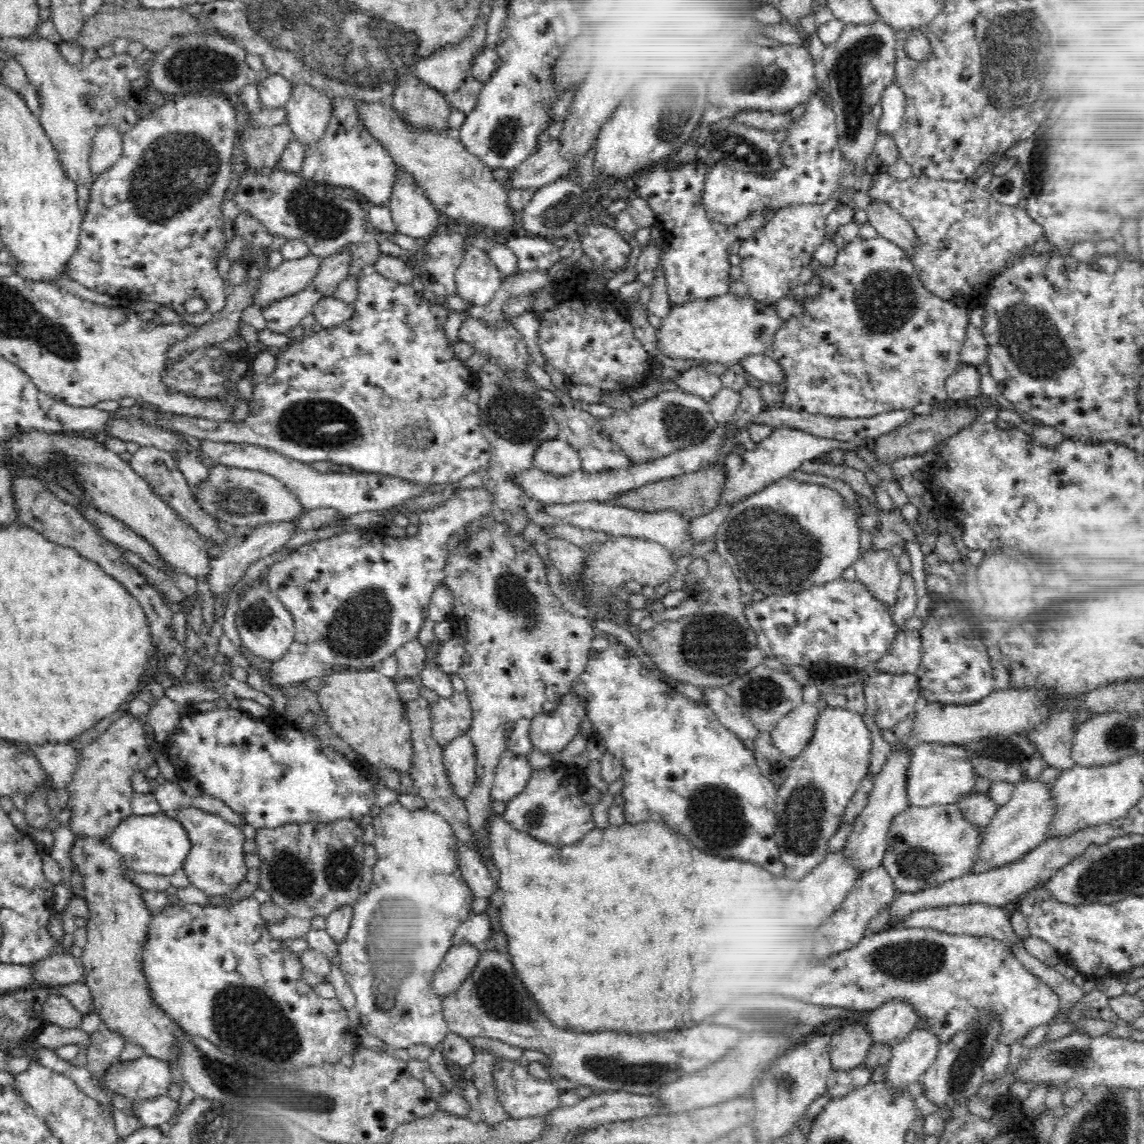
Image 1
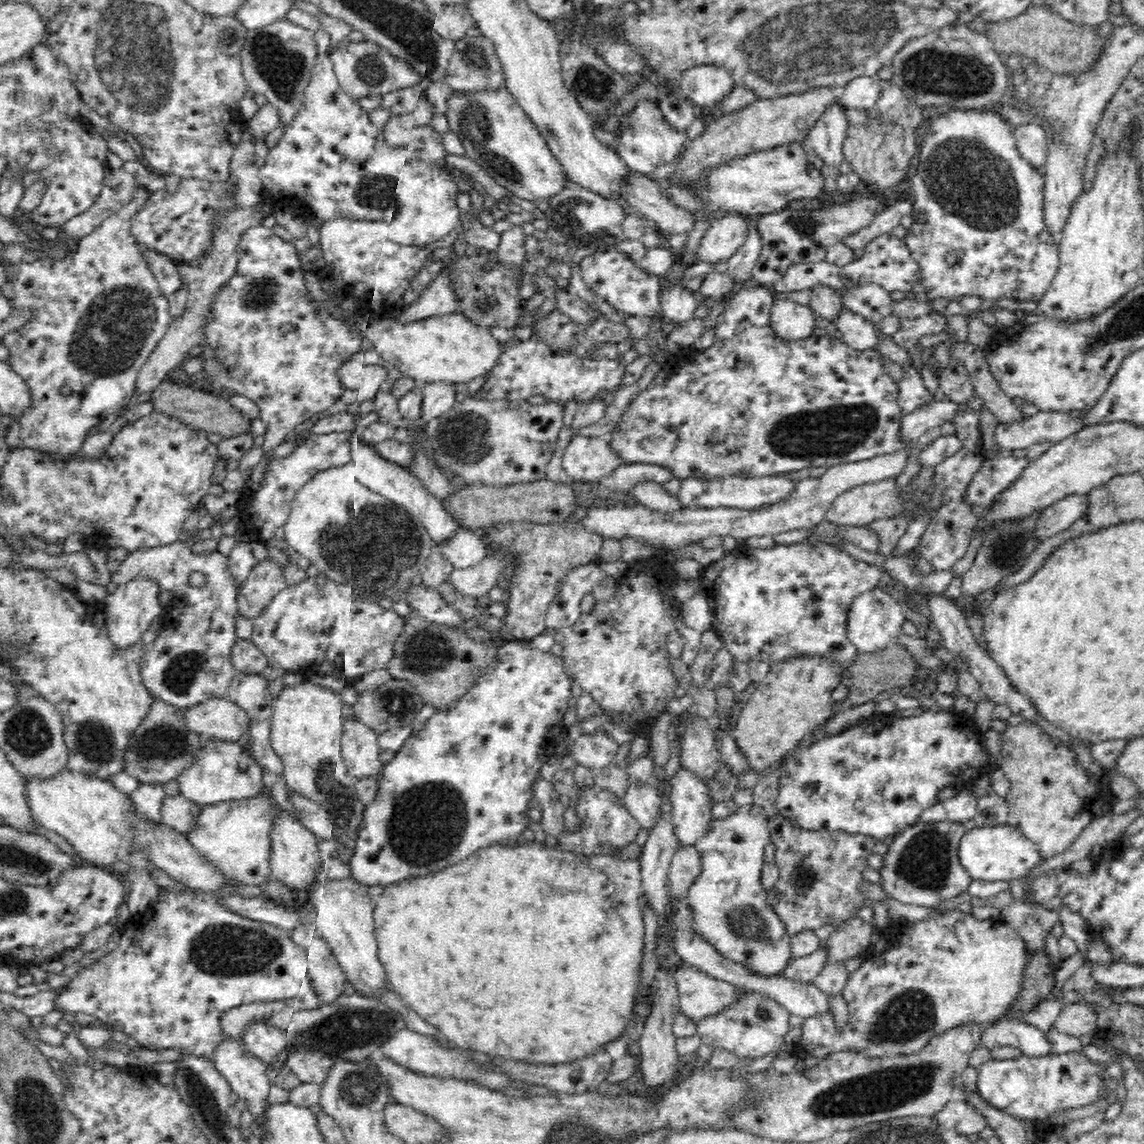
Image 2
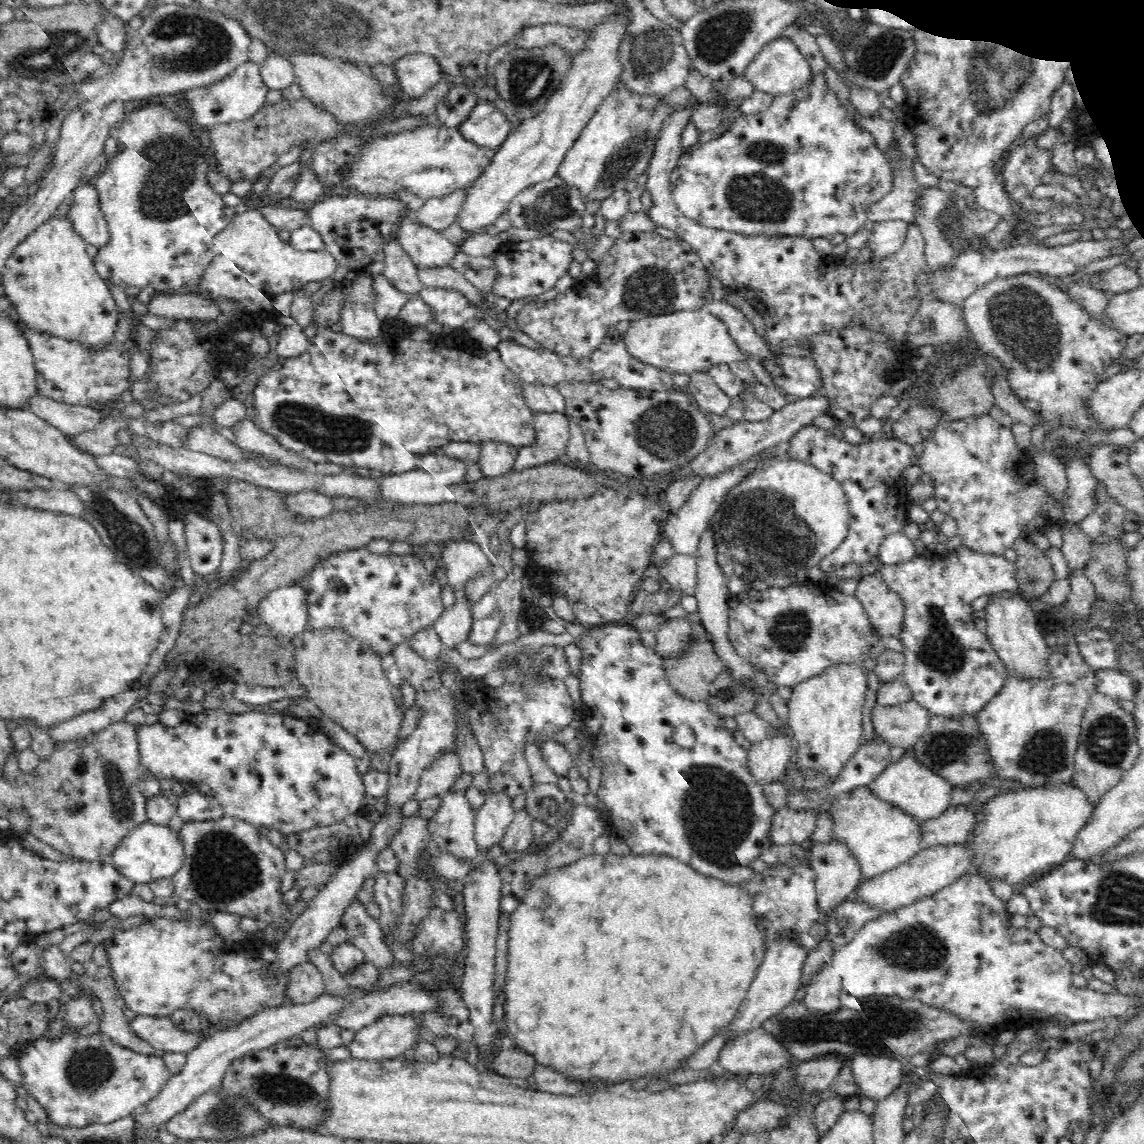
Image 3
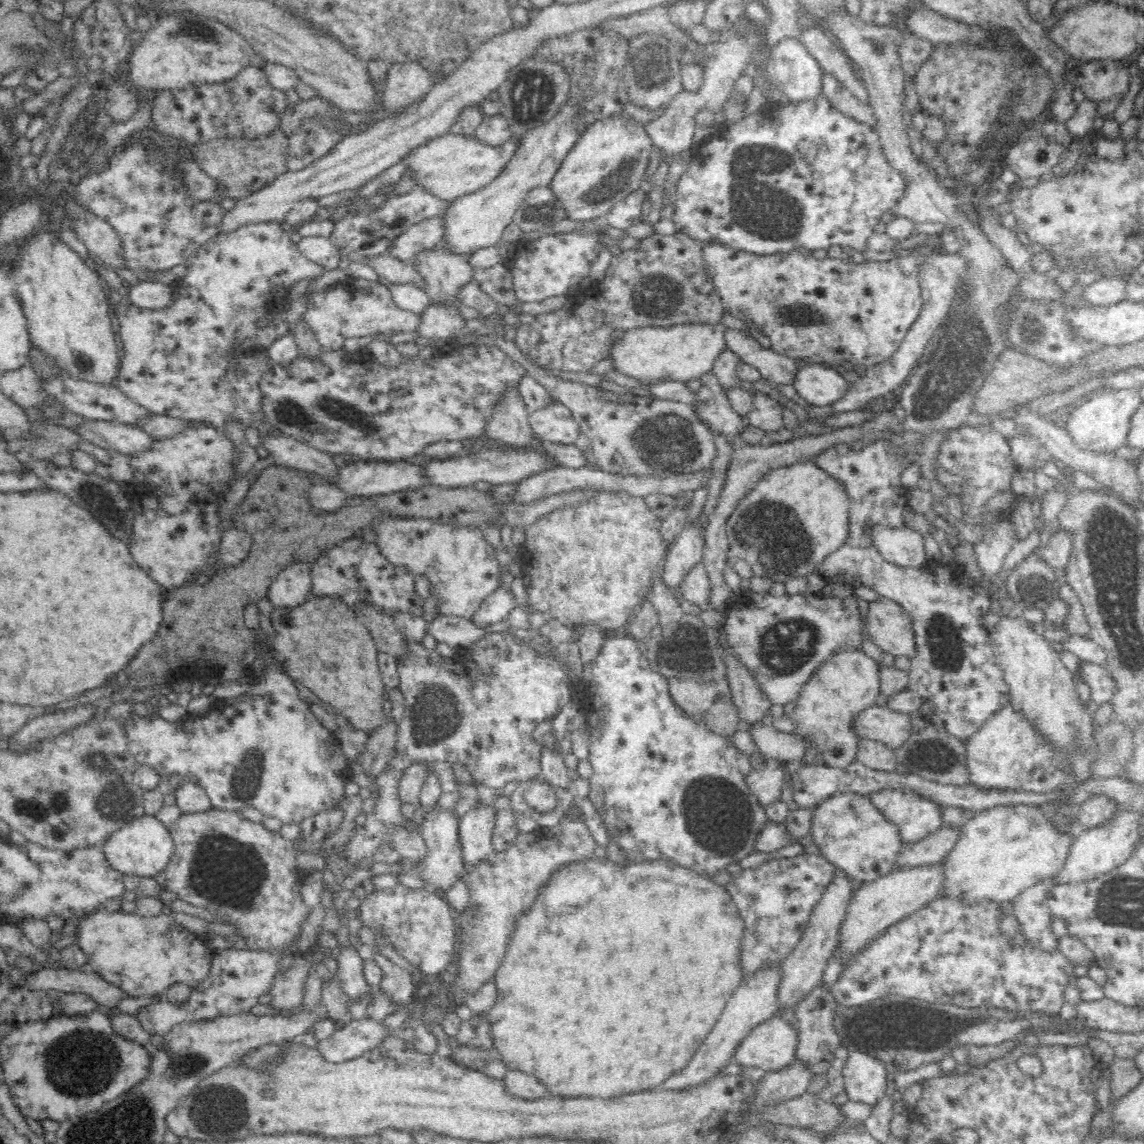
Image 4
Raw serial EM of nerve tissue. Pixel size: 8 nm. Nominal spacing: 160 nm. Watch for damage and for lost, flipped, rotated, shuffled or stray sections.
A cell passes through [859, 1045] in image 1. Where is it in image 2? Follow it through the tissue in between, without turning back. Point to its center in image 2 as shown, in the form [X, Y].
[310, 1067]

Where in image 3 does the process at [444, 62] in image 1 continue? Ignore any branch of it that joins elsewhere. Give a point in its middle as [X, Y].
[416, 75]

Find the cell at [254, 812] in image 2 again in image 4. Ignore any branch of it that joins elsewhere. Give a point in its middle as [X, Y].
[849, 831]

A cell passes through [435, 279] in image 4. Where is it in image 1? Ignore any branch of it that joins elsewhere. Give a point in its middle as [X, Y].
[412, 214]

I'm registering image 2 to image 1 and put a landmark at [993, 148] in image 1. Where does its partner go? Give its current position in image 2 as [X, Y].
[151, 140]

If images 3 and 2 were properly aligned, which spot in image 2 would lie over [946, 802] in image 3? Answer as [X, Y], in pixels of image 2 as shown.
[192, 801]

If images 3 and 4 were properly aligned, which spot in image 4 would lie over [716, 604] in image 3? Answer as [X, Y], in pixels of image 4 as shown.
[722, 611]

